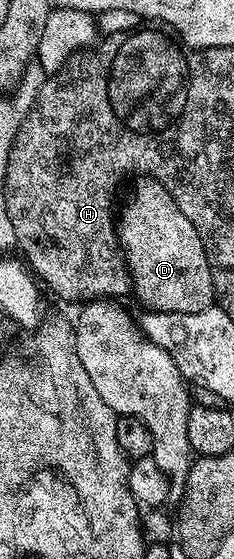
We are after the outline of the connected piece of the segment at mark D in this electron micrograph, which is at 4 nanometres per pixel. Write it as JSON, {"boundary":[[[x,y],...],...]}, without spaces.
{"boundary":[[[138,178],[133,181],[134,189],[126,196],[126,201],[121,201],[120,211],[116,216],[118,225],[118,242],[122,246],[122,254],[126,257],[126,269],[130,272],[130,286],[132,296],[135,296],[140,303],[150,312],[175,312],[176,314],[196,314],[200,310],[208,310],[215,303],[214,299],[214,283],[212,282],[212,270],[210,263],[206,257],[206,251],[202,245],[202,240],[198,237],[196,226],[192,226],[192,222],[188,222],[188,218],[184,218],[184,210],[180,210],[180,206],[172,198],[172,194],[161,184],[160,181],[153,178]]]}

